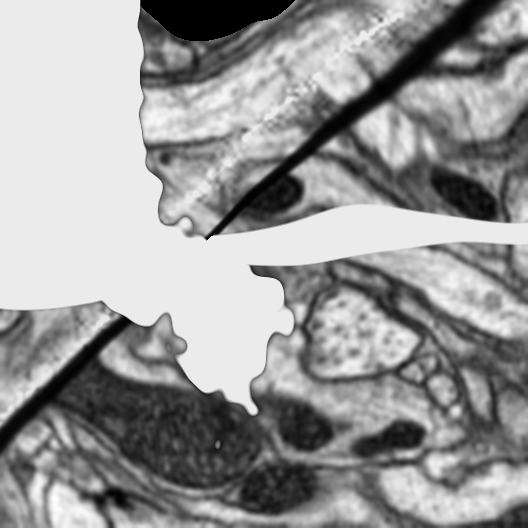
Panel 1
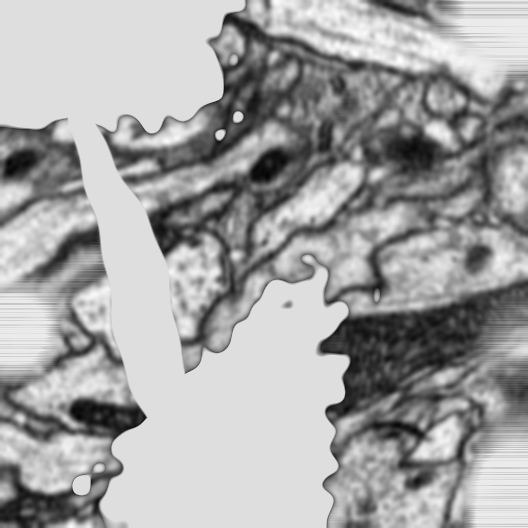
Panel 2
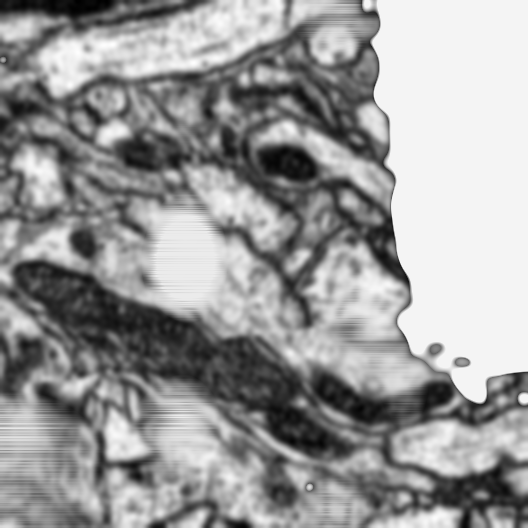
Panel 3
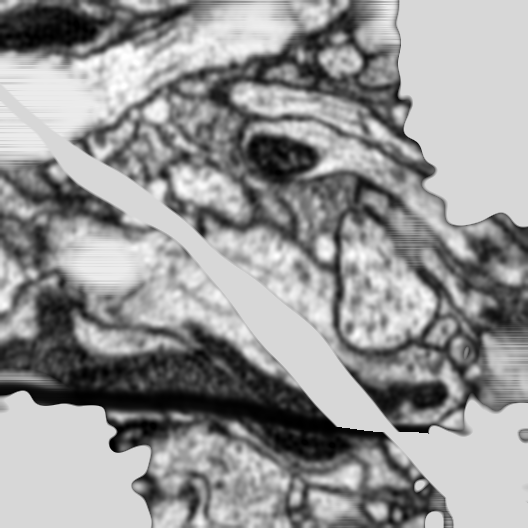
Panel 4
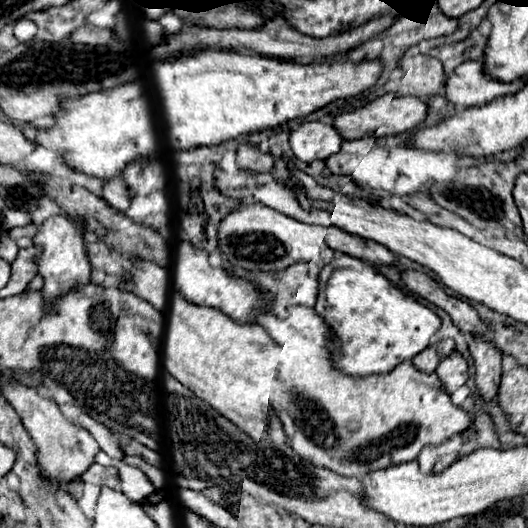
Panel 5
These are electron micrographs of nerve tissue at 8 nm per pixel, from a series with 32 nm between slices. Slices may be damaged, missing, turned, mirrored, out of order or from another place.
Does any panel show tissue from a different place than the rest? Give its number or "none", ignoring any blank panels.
none

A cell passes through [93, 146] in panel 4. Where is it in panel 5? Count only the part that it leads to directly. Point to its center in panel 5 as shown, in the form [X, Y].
[142, 181]

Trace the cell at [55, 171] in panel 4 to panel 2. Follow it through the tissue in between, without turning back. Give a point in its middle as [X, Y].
[466, 126]

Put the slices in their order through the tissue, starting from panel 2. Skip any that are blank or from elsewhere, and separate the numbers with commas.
2, 3, 5, 1, 4

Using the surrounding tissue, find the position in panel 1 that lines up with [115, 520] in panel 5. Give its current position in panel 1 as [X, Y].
[64, 511]

